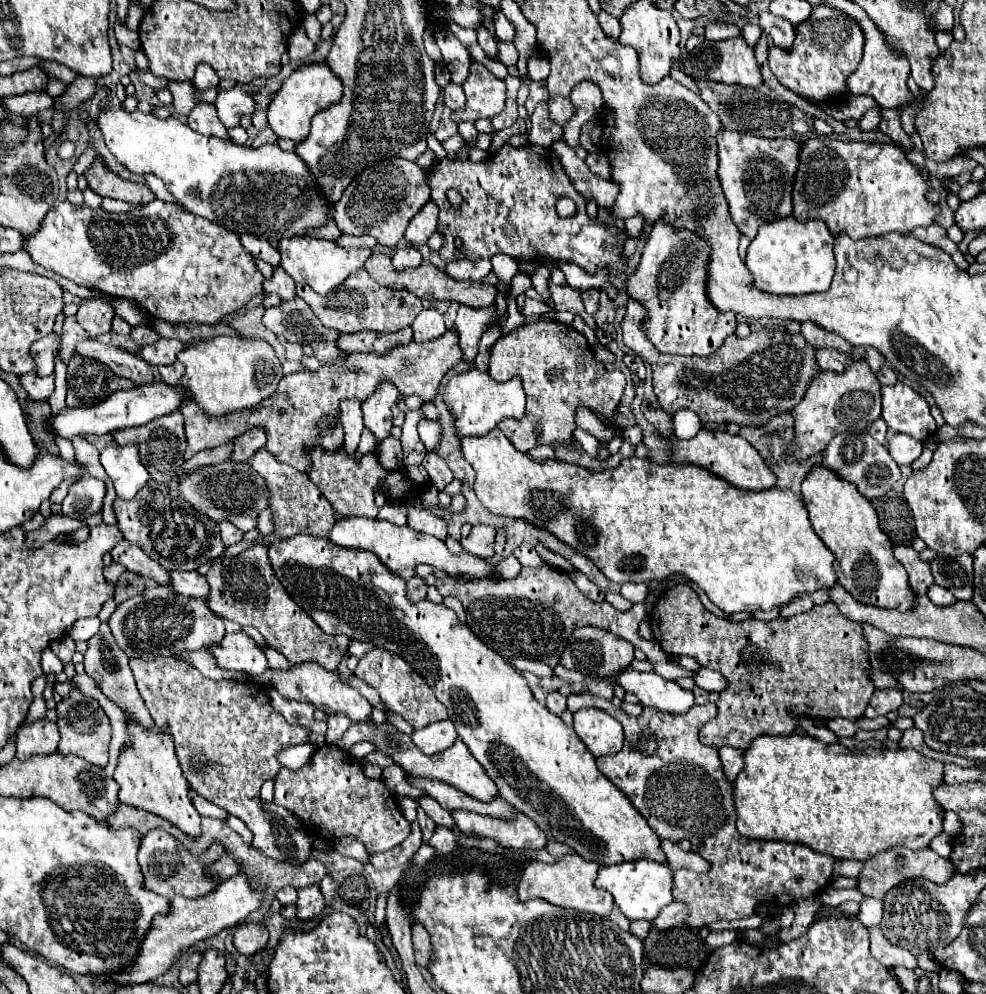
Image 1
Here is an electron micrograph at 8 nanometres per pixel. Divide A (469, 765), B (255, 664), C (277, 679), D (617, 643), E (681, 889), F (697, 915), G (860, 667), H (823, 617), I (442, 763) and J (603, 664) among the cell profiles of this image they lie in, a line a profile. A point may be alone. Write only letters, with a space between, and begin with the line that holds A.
A I
B
C
D J
E F
G H

